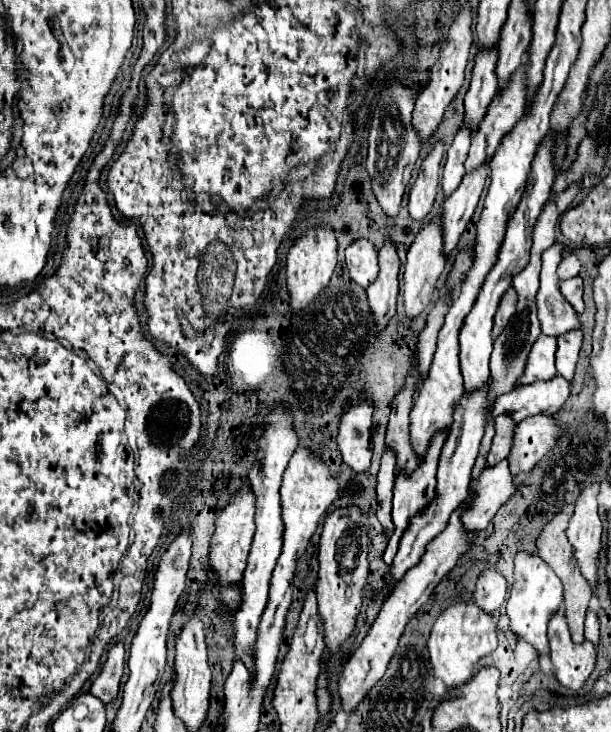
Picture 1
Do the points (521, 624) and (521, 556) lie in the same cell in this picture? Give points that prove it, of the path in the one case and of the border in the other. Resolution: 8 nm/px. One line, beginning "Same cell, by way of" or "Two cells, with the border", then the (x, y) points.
Same cell, by way of (532, 589)

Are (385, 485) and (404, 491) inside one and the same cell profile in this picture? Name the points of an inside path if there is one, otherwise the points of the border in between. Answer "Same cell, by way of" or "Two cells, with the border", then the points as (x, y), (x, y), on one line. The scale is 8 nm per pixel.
Two cells, with the border (393, 532), (393, 530), (395, 530), (395, 525), (391, 518), (391, 512), (393, 509), (393, 490), (395, 487), (395, 478), (398, 473)

